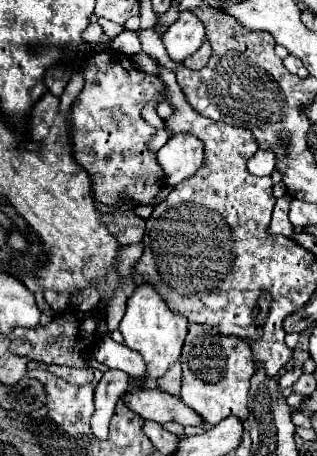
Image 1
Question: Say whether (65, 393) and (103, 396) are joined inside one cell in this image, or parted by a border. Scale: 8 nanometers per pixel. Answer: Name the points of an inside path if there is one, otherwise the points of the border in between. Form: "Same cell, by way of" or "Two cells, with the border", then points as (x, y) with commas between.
Two cells, with the border (93, 436), (90, 427), (91, 416), (93, 415), (93, 410), (95, 410), (93, 394), (103, 374)

